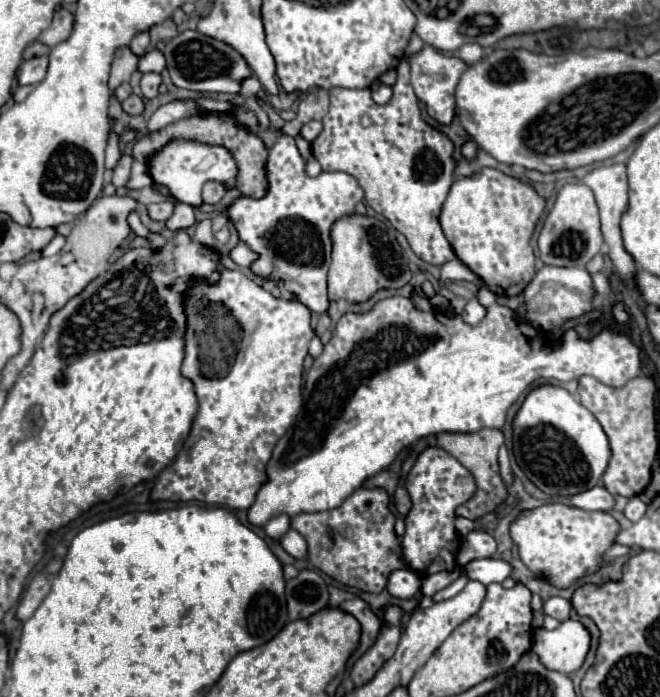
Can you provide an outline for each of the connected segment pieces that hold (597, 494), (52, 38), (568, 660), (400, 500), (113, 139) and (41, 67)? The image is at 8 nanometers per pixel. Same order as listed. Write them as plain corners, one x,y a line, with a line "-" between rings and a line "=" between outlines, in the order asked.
596,485
584,493
572,495
570,503
586,511
612,511
612,507
616,505
616,499
602,485
=
58,9
54,19
52,19
52,25
40,33
38,41
48,45
48,47
54,47
54,45
58,45
70,37
72,25
74,25
74,15
66,9
=
574,619
562,621
554,631
536,629
532,651
540,655
540,661
548,669
574,673
590,651
590,631
=
398,485
396,495
394,495
394,503
396,503
396,509
398,509
402,515
406,515
406,513
410,511
410,497
408,497
408,493
404,491
404,485
=
110,133
110,141
106,147
106,161
118,161
120,159
120,149
118,149
118,137
116,133
=
34,57
30,61
24,61
18,69
18,85
36,85
44,79
48,69
48,57

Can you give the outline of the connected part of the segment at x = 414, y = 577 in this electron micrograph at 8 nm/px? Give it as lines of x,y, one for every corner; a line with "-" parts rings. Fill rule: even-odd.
396,569
390,573
386,589
396,599
410,599
420,591
420,583
422,583
422,577
418,573
410,569

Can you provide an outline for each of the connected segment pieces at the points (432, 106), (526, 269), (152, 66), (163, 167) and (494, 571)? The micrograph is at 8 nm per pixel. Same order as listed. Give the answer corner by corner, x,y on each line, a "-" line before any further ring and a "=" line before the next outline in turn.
426,45
420,53
408,57
410,69
412,69
412,87
416,97
426,105
426,111
430,117
434,117
442,125
450,125
456,117
456,97
454,89
458,85
460,75
468,69
468,65
458,57
448,57
444,53
438,53
434,47
=
482,169
454,181
442,205
440,227
458,259
468,265
492,293
518,295
534,277
530,237
544,205
544,197
540,197
530,183
496,169
=
158,49
148,51
148,53
142,55
140,61
138,61
138,69
140,69
142,73
148,73
148,71
152,71
152,73
162,73
164,67
166,67
166,59
164,59
164,55
162,55
=
176,139
166,143
158,153
154,153
148,159
148,173
154,179
154,183
164,185
170,189
170,195
176,201
188,203
192,207
202,205
202,185
206,181
216,181
222,183
226,189
232,189
236,185
236,173
238,173
238,163
232,155
230,149
222,145
204,145
196,141
186,141
186,139
=
476,559
466,565
468,577
478,579
484,585
490,583
502,583
512,575
512,565
504,559

